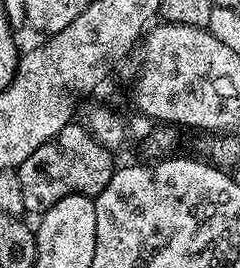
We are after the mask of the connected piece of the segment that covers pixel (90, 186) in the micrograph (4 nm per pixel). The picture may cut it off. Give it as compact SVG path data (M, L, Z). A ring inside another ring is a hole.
M71 124L60 128L52 140L40 144L40 148L36 148L36 152L16 168L26 214L41 216L57 201L73 194L97 196L104 192L116 169L114 157L108 147L90 135L85 125Z

